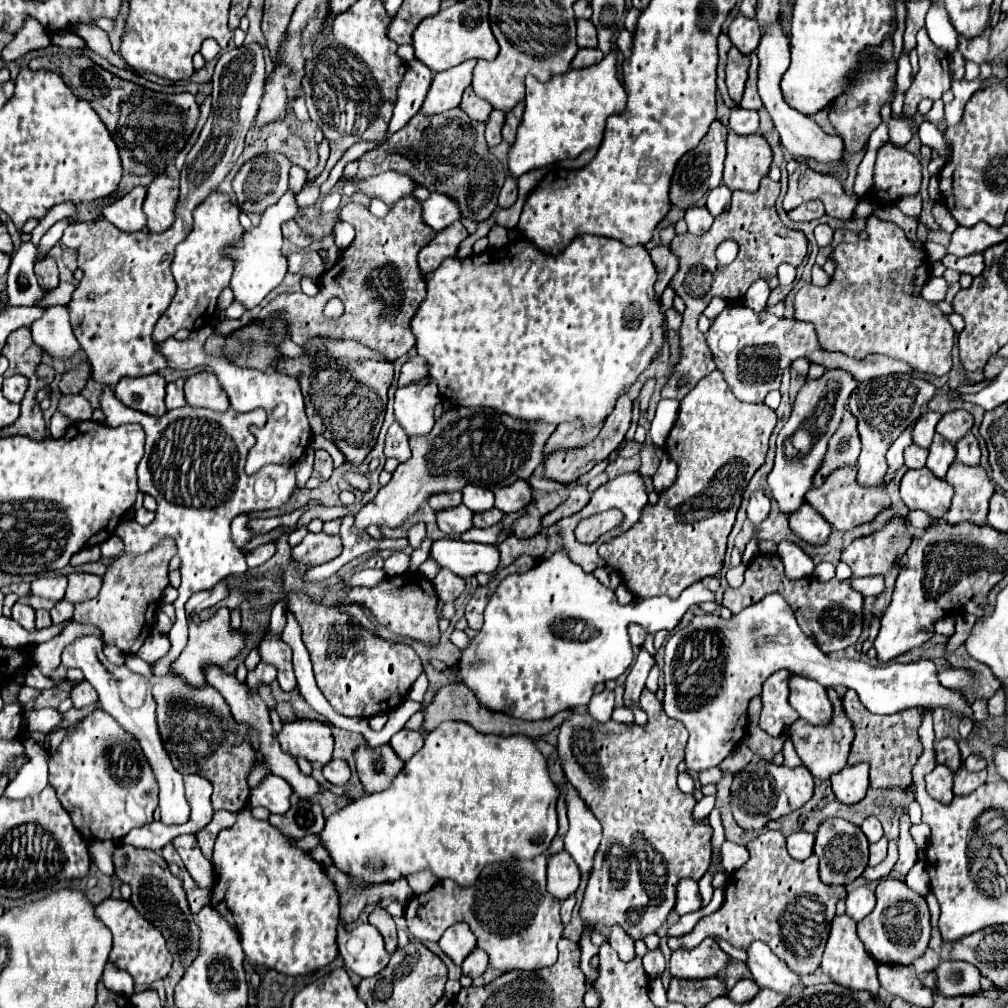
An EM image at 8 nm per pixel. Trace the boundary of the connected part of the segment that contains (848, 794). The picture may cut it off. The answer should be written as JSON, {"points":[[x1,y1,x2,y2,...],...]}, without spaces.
{"points":[[867,764,845,766,843,770,831,776,831,788,839,802,857,804,869,788,869,766]]}

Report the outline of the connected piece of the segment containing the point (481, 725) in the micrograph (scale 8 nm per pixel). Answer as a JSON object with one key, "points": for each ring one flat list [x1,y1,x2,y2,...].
{"points":[[445,684,445,686,441,686,437,692,435,692,435,696,433,696,433,700,425,706,425,710,423,710,423,714,425,714,425,720,423,720,423,732,431,732,431,730,435,730,441,722,447,722,447,720,459,720,459,722,465,722,465,724,471,724,477,732,493,732,493,734,501,734,501,736,511,736,511,734,525,734,525,736,529,736,529,738,533,738,533,740,537,740,537,738,541,738,543,734,547,734,547,732,551,732,553,728,557,728,571,712,567,710,567,712,559,712,557,716,553,716,553,718,549,718,549,720,541,720,541,722,523,722,523,720,517,720,517,718,511,718,511,716,505,716,505,714,493,714,493,712,489,712,489,710,485,710,485,708,481,708,479,706,479,702,477,702,477,698,463,686,463,684]]}

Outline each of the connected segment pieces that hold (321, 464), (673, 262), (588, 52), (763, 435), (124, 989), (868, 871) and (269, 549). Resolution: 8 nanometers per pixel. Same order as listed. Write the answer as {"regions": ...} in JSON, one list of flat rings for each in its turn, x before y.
{"regions":[[[325,450,315,452,315,464,313,464,313,474,331,474,333,472,333,460]],[[659,246,659,248,651,250,651,262,655,262,655,268,659,272,659,278,655,282,655,296,661,298,665,286,669,284,671,276,679,268,679,260,673,256,673,252,667,246]],[[581,48,573,62,571,62,571,68,587,68,591,64,597,64,603,60,603,52,599,48]],[[713,370,709,376,699,380,699,384,683,398,679,418,667,438,667,454,679,466,677,482,659,494,659,502,655,506,647,504,643,508,641,518,635,526,631,526,631,530,599,546,599,556,607,562,607,566,621,574,635,600,661,594,679,598,681,592,701,580,703,574,711,576,721,570,727,536,733,528,743,490,765,462,775,422,775,412,765,404,745,404,737,400,719,370]],[[109,964,105,966,105,972,103,972,101,980,115,994,123,994,125,998,131,998,135,994,135,982,133,982,133,978,127,972,123,972,123,970,111,968]],[[890,841,888,844,887,856,879,865,867,867,863,872,863,878,866,882,880,880,887,876,893,869,898,860,898,848,896,841]],[[275,542,263,544,263,546,259,546,259,548,255,548,253,552,247,554,247,566,249,568,257,568,257,566,265,564,273,554,275,554]]]}

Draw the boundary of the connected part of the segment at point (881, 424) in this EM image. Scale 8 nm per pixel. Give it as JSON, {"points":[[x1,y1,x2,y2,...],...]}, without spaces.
{"points":[[891,374,891,376,873,378,861,382,853,390,849,398,849,410,857,420,857,432,861,438,861,454,857,460,857,468,859,468,857,482,861,486,879,486,883,482,883,476,887,472,885,452,895,442,895,438,899,438,899,434,921,416,925,404,931,400,933,394,935,394,933,384,915,378,911,374]]}

